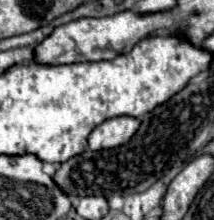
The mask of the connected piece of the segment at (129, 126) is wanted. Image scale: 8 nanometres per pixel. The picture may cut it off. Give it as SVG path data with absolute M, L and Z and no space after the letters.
M117 116L117 118L105 120L89 134L89 148L109 150L115 146L123 146L133 138L137 130L139 130L139 120L131 116Z

